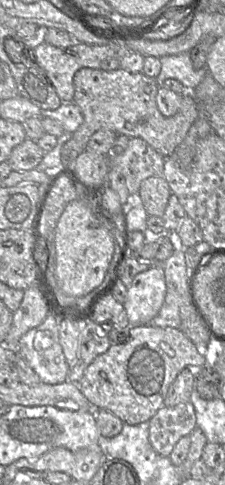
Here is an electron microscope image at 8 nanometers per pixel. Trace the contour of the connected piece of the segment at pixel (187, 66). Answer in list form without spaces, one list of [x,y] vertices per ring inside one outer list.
[[[184,52],[160,57],[160,62],[161,70],[156,77],[160,86],[166,79],[176,79],[188,89],[194,89],[206,74],[202,69],[195,69],[190,55]]]

